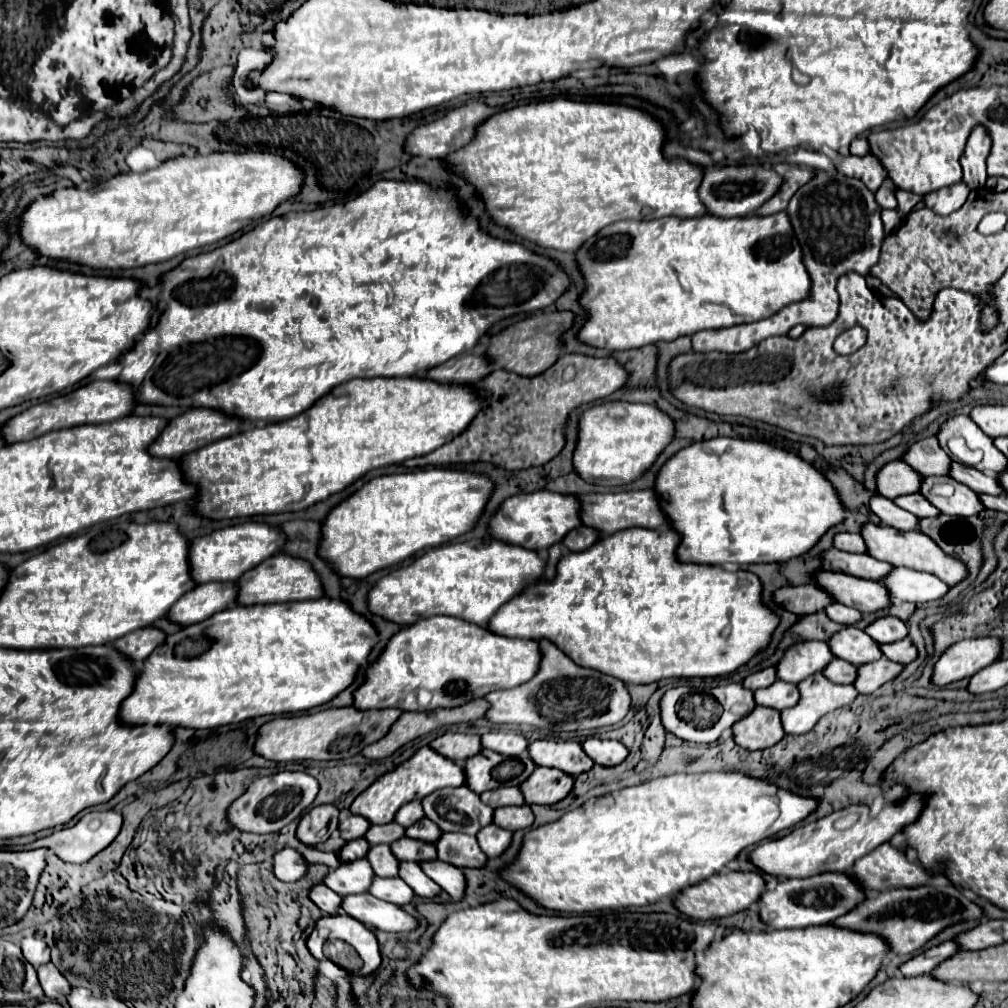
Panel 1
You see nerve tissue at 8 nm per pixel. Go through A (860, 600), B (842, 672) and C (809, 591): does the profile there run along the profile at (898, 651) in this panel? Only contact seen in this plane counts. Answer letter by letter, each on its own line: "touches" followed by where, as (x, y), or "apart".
A: apart
B: apart
C: apart

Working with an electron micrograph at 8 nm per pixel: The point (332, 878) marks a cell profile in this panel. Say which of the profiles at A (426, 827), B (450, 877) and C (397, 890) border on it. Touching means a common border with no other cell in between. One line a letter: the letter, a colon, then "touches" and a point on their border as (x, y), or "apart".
A: apart
B: apart
C: touches (370, 884)

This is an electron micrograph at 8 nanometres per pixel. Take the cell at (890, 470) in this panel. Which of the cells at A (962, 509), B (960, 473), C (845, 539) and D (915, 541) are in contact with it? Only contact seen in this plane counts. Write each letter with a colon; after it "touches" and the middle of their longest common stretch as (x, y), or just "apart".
A: touches (921, 484)
B: apart
C: apart
D: apart

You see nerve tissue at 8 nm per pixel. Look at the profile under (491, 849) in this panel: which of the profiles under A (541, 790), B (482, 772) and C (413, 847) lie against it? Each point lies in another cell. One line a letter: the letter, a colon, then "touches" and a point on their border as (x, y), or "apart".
A: apart
B: apart
C: apart

